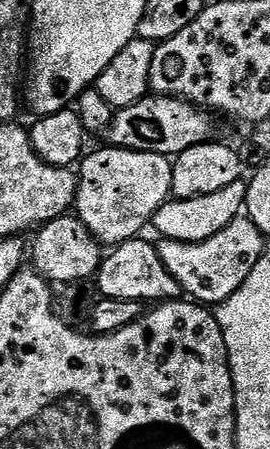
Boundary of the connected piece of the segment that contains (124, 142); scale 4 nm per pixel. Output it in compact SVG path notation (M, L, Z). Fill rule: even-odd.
M148 94L132 106L117 109L110 129L104 136L110 139L107 141L112 148L127 148L173 158L192 146L207 143L213 137L210 135L214 132L214 124L210 119L209 111L191 104L189 100L181 100L178 96Z

